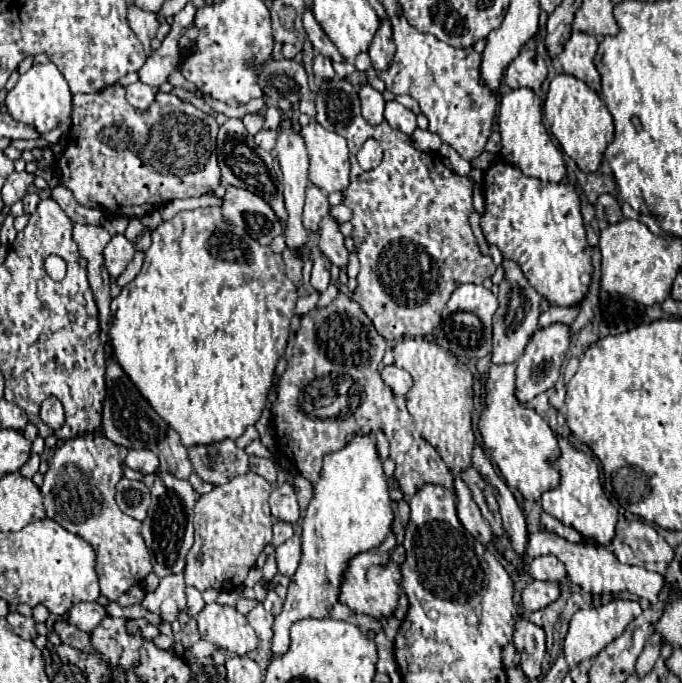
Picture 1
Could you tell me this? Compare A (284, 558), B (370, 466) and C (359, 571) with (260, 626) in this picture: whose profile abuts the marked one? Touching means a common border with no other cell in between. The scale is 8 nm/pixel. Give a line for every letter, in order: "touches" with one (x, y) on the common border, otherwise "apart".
A: apart
B: touches (272, 629)
C: apart

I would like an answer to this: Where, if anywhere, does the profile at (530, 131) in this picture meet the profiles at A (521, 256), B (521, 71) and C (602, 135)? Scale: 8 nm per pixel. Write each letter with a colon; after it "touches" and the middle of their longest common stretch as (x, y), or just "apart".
A: touches (529, 175)
B: touches (525, 87)
C: touches (550, 132)

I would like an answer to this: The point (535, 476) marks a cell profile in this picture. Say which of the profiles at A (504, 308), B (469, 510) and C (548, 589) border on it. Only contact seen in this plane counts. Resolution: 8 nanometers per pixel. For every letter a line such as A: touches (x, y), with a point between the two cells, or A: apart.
A: touches (503, 363)
B: apart
C: apart

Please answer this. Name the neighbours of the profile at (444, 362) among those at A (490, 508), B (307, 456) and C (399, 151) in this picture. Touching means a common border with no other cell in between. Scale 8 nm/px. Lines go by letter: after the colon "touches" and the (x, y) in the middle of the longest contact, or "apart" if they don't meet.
A: touches (464, 469)
B: touches (425, 439)
C: touches (410, 336)

